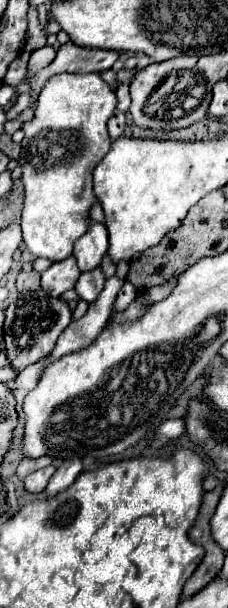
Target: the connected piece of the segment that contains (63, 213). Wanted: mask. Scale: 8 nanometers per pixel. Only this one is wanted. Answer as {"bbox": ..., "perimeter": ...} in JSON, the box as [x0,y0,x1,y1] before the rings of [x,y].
{"bbox":[18,73,116,261],"perimeter":[[[60,73],[46,81],[42,87],[34,117],[22,123],[22,155],[18,159],[22,167],[22,185],[24,185],[24,209],[22,209],[22,237],[26,249],[36,257],[46,257],[50,261],[62,261],[72,255],[70,241],[76,241],[86,233],[86,217],[90,205],[96,201],[92,193],[92,171],[104,159],[110,149],[110,139],[106,131],[108,119],[114,115],[116,95],[100,73]]]}

